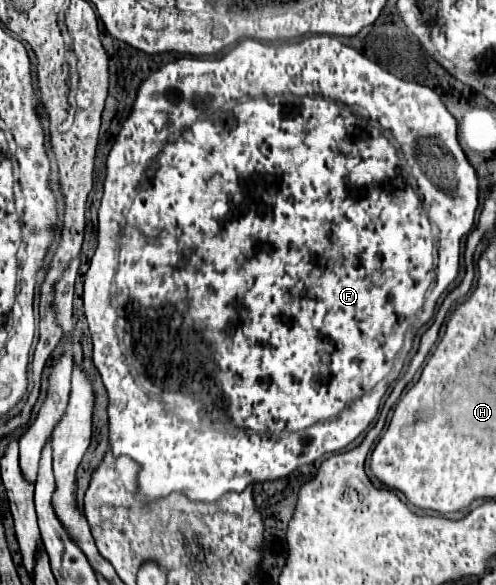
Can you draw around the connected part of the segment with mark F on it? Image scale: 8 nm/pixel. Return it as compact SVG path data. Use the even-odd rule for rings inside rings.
M327 34L309 36L295 44L263 44L257 40L243 40L217 60L181 58L169 62L141 84L135 102L137 108L133 108L131 116L125 120L107 158L109 180L105 180L105 194L98 209L98 244L85 274L83 302L93 338L93 362L109 392L111 452L115 456L127 454L141 464L137 496L149 502L181 490L191 500L215 502L225 492L243 492L249 484L283 478L301 464L313 464L325 454L339 452L363 430L367 430L378 415L381 400L390 384L399 378L417 331L433 316L433 308L441 292L457 278L459 246L461 238L467 236L475 224L479 184L473 166L457 142L457 120L429 86L395 78L355 48L349 48L335 36ZM345 104L367 120L347 120L349 112ZM437 242L441 242L441 282L435 274ZM141 334L145 334L141 342L143 352L145 346L149 352L143 360L135 356L135 348L131 344L125 344L127 338Z

